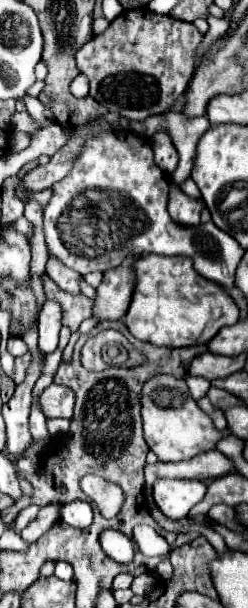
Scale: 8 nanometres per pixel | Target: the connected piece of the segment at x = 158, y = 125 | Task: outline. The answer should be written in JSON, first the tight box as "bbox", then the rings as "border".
{"bbox":[129,112,209,186],"border":[[[168,112],[151,116],[144,121],[130,121],[129,129],[145,137],[152,137],[159,130],[165,130],[173,138],[173,144],[179,152],[179,166],[173,172],[173,182],[179,186],[193,170],[193,158],[197,154],[197,142],[209,128],[205,116],[185,118],[183,113]]]}

